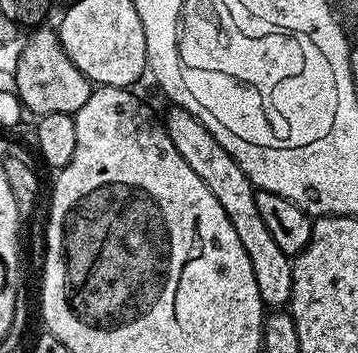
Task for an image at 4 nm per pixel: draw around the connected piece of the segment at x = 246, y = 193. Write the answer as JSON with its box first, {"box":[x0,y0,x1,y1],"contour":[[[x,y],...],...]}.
{"box":[163,106,293,310],"contour":[[[176,106],[170,107],[169,113],[164,113],[163,123],[171,142],[175,142],[175,150],[183,154],[183,162],[203,178],[203,186],[215,194],[219,206],[223,206],[223,214],[231,218],[231,226],[235,226],[235,234],[239,234],[239,242],[243,242],[243,250],[247,250],[247,258],[251,258],[251,270],[255,270],[255,282],[259,286],[259,298],[265,303],[266,309],[281,310],[286,307],[291,298],[291,286],[293,285],[293,260],[279,248],[278,243],[274,241],[270,231],[267,230],[266,224],[259,216],[258,207],[256,206],[256,191],[253,184],[243,174],[243,170],[215,142],[215,138],[187,110]]]}

